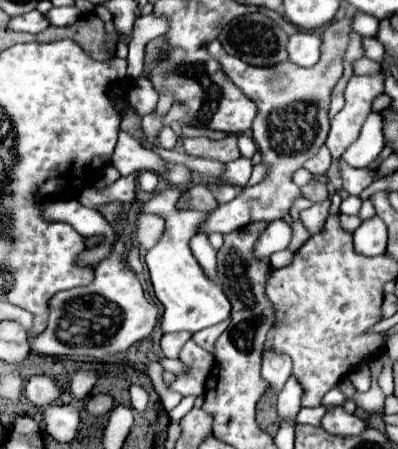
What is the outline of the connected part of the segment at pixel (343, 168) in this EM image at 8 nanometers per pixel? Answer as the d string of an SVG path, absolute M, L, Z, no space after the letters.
M339 160L339 172L341 172L343 188L355 196L359 196L373 180L379 178L379 170L371 170L371 168L359 170L359 168L347 166L343 160Z

